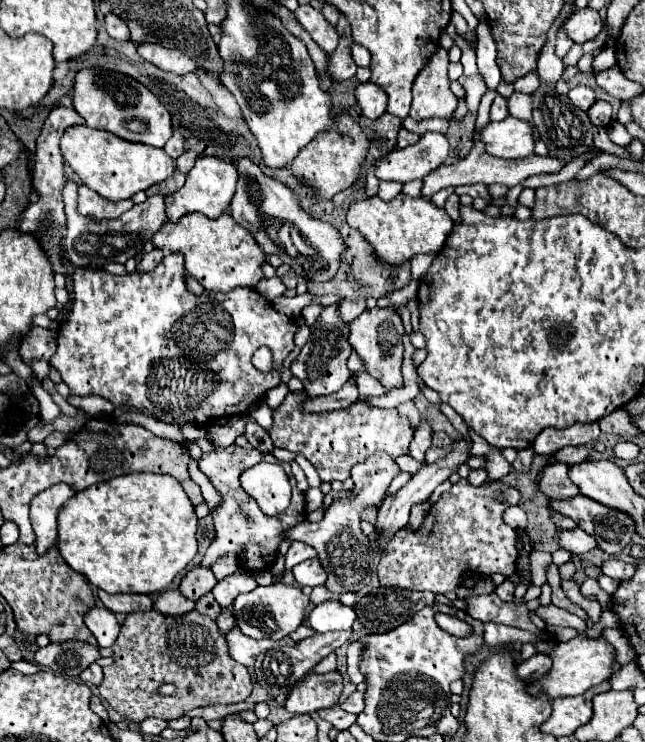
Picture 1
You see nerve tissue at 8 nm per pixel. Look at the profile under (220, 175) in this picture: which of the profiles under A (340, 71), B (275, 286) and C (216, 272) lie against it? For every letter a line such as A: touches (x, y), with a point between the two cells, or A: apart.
A: apart
B: apart
C: touches (199, 213)

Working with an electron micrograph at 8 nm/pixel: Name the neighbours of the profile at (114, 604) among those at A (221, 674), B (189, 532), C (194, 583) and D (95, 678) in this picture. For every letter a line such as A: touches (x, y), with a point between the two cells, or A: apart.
A: touches (140, 611)
B: touches (123, 593)
C: apart
D: apart

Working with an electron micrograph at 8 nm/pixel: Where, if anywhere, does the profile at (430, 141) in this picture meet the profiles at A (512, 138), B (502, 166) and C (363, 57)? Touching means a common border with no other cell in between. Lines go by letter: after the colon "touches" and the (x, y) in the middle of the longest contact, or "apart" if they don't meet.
A: apart
B: touches (435, 169)
C: apart

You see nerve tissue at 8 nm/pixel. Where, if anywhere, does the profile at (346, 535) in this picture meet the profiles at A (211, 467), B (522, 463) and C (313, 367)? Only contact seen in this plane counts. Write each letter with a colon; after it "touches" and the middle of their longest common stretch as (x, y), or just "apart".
A: touches (293, 526)
B: apart
C: apart

